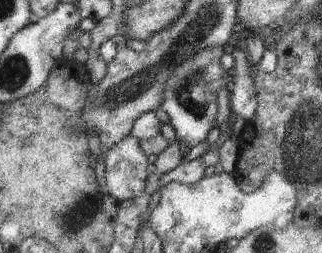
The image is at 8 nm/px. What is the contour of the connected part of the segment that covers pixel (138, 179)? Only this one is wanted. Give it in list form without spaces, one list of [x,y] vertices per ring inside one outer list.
[[[129,133],[120,142],[104,149],[104,153],[106,190],[117,202],[132,200],[144,192],[149,161],[138,138]]]

